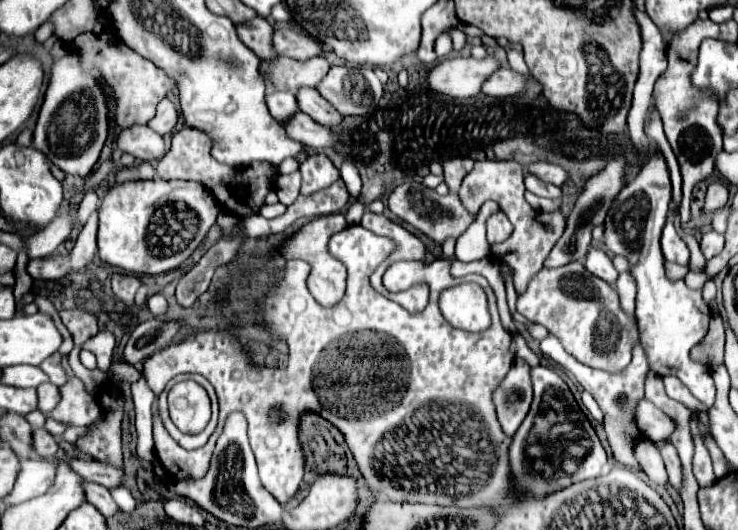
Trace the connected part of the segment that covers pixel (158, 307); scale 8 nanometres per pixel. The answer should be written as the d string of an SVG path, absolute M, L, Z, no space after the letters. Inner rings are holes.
M154 294L147 299L147 308L152 316L166 316L168 314L168 302L164 294Z

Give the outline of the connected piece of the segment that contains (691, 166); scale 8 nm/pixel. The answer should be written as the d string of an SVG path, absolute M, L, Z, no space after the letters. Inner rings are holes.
M682 66L666 68L666 72L656 82L656 110L662 116L666 138L678 158L680 170L682 170L682 222L690 218L690 194L694 184L708 178L714 170L714 158L722 150L722 126L718 124L718 108L714 96L704 96L700 90L694 90L690 86L690 70L684 70Z

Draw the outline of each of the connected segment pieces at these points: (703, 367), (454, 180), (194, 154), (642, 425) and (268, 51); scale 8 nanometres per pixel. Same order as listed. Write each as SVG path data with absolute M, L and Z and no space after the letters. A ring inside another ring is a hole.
M654 156L648 164L642 166L642 170L618 192L618 196L614 198L606 218L604 218L604 246L614 252L620 254L622 258L628 260L628 274L634 278L636 282L636 320L638 320L638 330L640 330L640 338L642 338L642 346L646 350L648 362L650 362L650 370L656 372L658 376L676 376L682 380L682 384L692 392L694 398L698 398L704 406L712 406L716 400L716 386L710 374L710 366L706 362L698 362L692 360L690 356L690 348L698 346L706 332L708 332L708 322L712 318L712 312L708 308L708 304L702 298L702 290L692 290L686 286L684 280L670 280L666 276L666 268L664 268L664 258L660 252L660 232L662 226L666 222L666 214L670 208L670 174L668 174L668 166L664 162L662 156Z
M454 158L450 162L444 162L444 182L452 194L458 194L464 176L472 170L472 164L474 162L470 158Z
M182 128L174 134L172 148L158 162L156 170L158 170L158 176L164 178L164 180L180 178L180 180L196 180L196 182L204 184L206 188L212 190L212 194L218 198L218 202L226 210L236 214L238 218L258 214L260 206L264 206L264 196L274 188L274 182L276 182L276 176L278 176L278 170L274 166L266 164L266 162L254 162L242 172L230 170L228 166L216 162L210 156L210 138L206 138L206 134L192 130L192 128ZM250 188L252 188L252 194L250 194Z
M642 398L636 404L634 424L638 426L640 434L644 434L646 438L650 438L654 442L670 438L670 434L674 432L674 422L660 408L656 408L652 402L648 402L646 398Z
M254 18L246 24L238 24L236 26L238 30L238 36L242 38L242 42L246 46L250 46L260 58L270 58L270 60L276 60L278 54L276 50L272 48L272 32L274 28L270 26L268 20L264 18Z

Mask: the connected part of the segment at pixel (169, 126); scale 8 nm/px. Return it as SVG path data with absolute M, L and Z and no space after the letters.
M164 98L164 100L158 104L158 112L156 112L156 116L148 122L148 126L150 126L152 130L156 130L158 134L170 134L170 132L174 130L176 122L178 122L178 110L174 108L174 104L172 104L168 98Z

